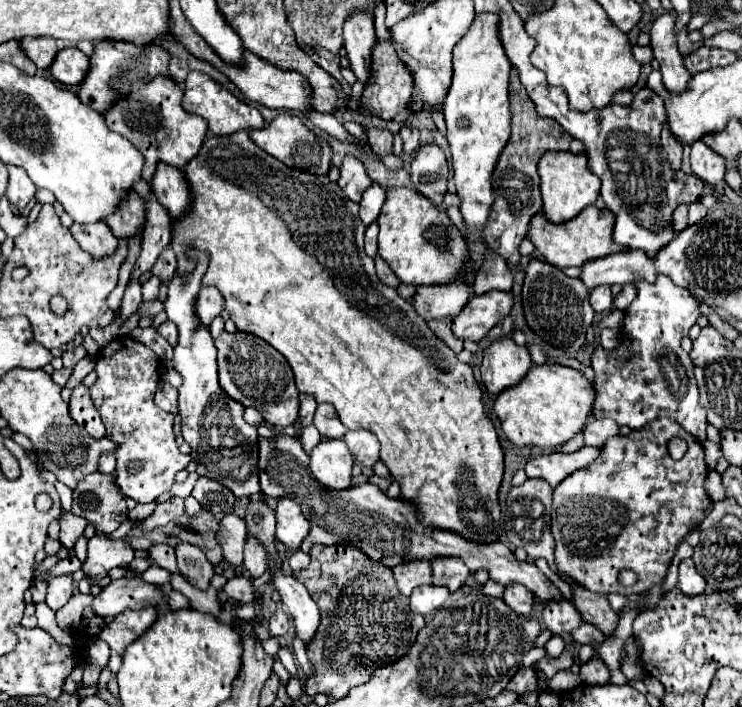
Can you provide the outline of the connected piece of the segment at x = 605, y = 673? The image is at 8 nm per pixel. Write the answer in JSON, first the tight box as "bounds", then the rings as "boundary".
{"bounds":[580,656,610,686],"boundary":[[[597,656],[580,667],[580,679],[589,686],[602,686],[610,682],[610,672]]]}

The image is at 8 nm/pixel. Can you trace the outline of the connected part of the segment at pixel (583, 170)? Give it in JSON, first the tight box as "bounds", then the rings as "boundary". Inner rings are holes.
{"bounds":[538,150,600,224],"boundary":[[[552,150],[544,154],[538,162],[540,174],[540,192],[544,202],[544,216],[552,224],[566,222],[574,218],[582,208],[596,202],[600,194],[600,178],[588,170],[588,156],[586,154],[572,154],[570,150]]]}

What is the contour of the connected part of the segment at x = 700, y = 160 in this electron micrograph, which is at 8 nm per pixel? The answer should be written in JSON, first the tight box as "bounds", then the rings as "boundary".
{"bounds":[690,142,726,184],"boundary":[[[704,142],[692,144],[690,160],[694,176],[698,176],[704,184],[718,184],[724,180],[726,160],[720,158],[716,152],[712,152]]]}

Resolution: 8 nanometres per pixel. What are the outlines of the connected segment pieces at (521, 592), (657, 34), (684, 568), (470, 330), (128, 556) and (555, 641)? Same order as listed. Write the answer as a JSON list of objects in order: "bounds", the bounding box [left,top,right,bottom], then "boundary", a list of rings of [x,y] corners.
[{"bounds":[502,584,534,616],"boundary":[[[512,584],[504,588],[504,596],[502,600],[516,612],[522,616],[530,616],[532,608],[534,608],[534,594],[520,584]]]},{"bounds":[650,13,692,92],"boundary":[[[669,13],[658,16],[650,28],[650,48],[654,58],[660,62],[664,86],[670,92],[682,92],[692,74],[684,68],[684,60],[676,48],[674,24],[676,18]]]},{"bounds":[678,560,704,596],"boundary":[[[682,560],[678,566],[678,588],[688,594],[688,596],[696,596],[704,592],[704,578],[696,572],[694,562],[692,560]]]},{"bounds":[452,290,512,342],"boundary":[[[490,290],[482,296],[472,296],[472,302],[452,320],[452,332],[462,340],[480,342],[488,330],[502,322],[512,310],[512,294]]]},{"bounds":[82,534,134,580],"boundary":[[[94,534],[90,540],[88,540],[88,556],[86,560],[82,562],[82,572],[94,580],[102,580],[108,576],[108,572],[116,566],[126,566],[134,560],[134,548],[124,540],[124,538],[110,538],[108,534]]]},{"bounds":[544,635,565,658],"boundary":[[[553,635],[551,638],[544,646],[545,650],[546,650],[546,654],[547,656],[550,656],[552,658],[557,658],[560,654],[561,651],[564,650],[565,646],[565,642],[563,641],[562,638],[556,638],[556,637],[561,637],[558,635]]]}]

